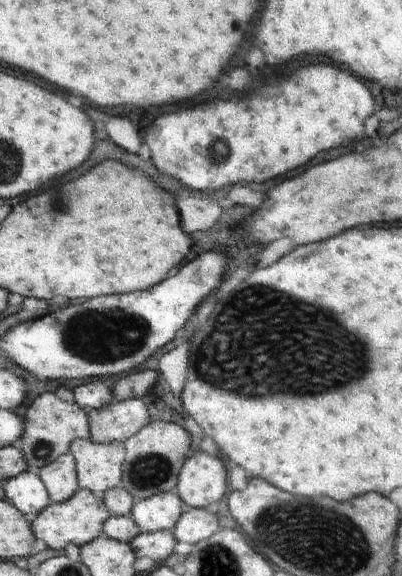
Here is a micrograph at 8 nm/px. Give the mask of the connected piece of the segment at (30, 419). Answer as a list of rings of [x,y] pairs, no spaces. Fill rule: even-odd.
[[[43,392],[37,396],[27,409],[23,419],[23,434],[17,444],[27,466],[41,468],[54,461],[58,456],[70,452],[70,446],[76,439],[89,439],[89,418],[87,410],[77,406],[74,402],[59,400],[51,392]]]

